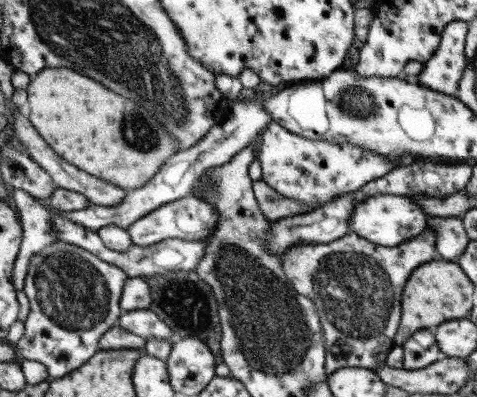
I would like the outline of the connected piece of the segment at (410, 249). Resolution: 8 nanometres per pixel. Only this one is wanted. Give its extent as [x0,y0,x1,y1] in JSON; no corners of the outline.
[282,229,437,375]

